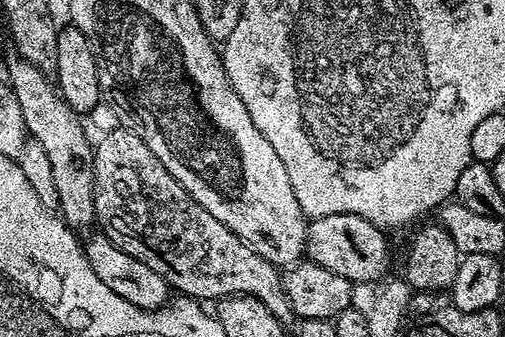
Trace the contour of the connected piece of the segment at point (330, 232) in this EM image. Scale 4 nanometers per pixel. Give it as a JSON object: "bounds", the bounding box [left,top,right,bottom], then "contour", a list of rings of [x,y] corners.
{"bounds":[304,213,390,284],"contour":[[[352,213],[319,215],[307,222],[304,255],[309,262],[324,269],[332,269],[332,273],[340,273],[340,277],[344,277],[352,284],[374,282],[377,284],[390,267],[390,243],[386,240],[386,235],[387,232],[383,228],[359,215]]]}

